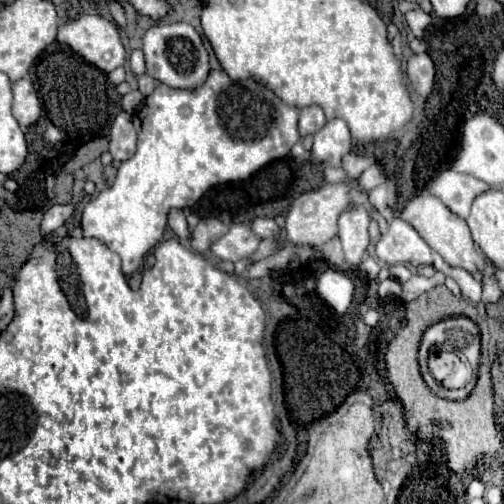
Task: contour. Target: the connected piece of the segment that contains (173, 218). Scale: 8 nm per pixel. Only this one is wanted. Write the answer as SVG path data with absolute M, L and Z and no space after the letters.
M170 210L170 212L168 212L168 226L174 230L174 234L176 234L180 240L186 240L188 234L190 234L182 210Z

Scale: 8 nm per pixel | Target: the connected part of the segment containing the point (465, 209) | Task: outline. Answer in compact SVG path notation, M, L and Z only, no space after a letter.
M444 170L428 182L428 192L438 196L454 214L462 218L468 216L474 196L478 196L478 192L484 192L486 188L490 186L482 184L482 180L454 170Z

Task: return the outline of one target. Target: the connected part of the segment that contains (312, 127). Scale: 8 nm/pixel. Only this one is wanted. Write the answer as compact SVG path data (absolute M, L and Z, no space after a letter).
M314 104L314 106L306 106L300 110L300 118L298 118L300 136L318 132L318 128L322 128L322 124L326 124L326 116L320 106Z

